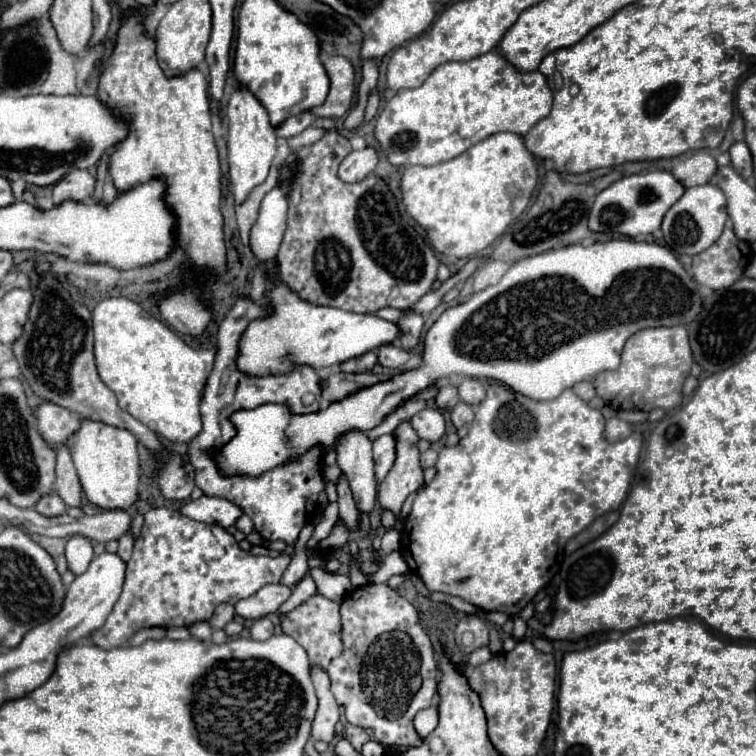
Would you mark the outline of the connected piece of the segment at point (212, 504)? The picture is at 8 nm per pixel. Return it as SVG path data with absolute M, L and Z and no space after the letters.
M202 496L198 500L188 500L180 508L180 514L198 522L218 524L222 528L228 528L238 520L238 516L242 516L242 510L224 498Z

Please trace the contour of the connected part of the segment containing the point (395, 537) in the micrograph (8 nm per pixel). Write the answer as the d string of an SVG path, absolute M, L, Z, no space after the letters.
M388 530L382 536L382 546L380 546L380 554L390 554L392 550L400 548L400 532L398 530Z

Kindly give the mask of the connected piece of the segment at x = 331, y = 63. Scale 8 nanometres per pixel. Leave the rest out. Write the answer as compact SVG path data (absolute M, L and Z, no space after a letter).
M330 56L324 60L324 68L330 76L330 94L322 106L312 108L312 114L322 118L342 118L352 110L356 96L354 66L344 56Z

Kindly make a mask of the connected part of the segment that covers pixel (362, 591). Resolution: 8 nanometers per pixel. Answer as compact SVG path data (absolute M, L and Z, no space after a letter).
M366 584L354 590L342 602L340 616L344 652L342 656L334 658L334 662L330 662L328 676L332 682L332 694L336 702L346 708L348 722L370 728L376 740L384 746L420 746L422 740L416 736L412 720L420 710L432 706L440 672L438 662L434 660L432 644L418 622L416 608L386 584Z

